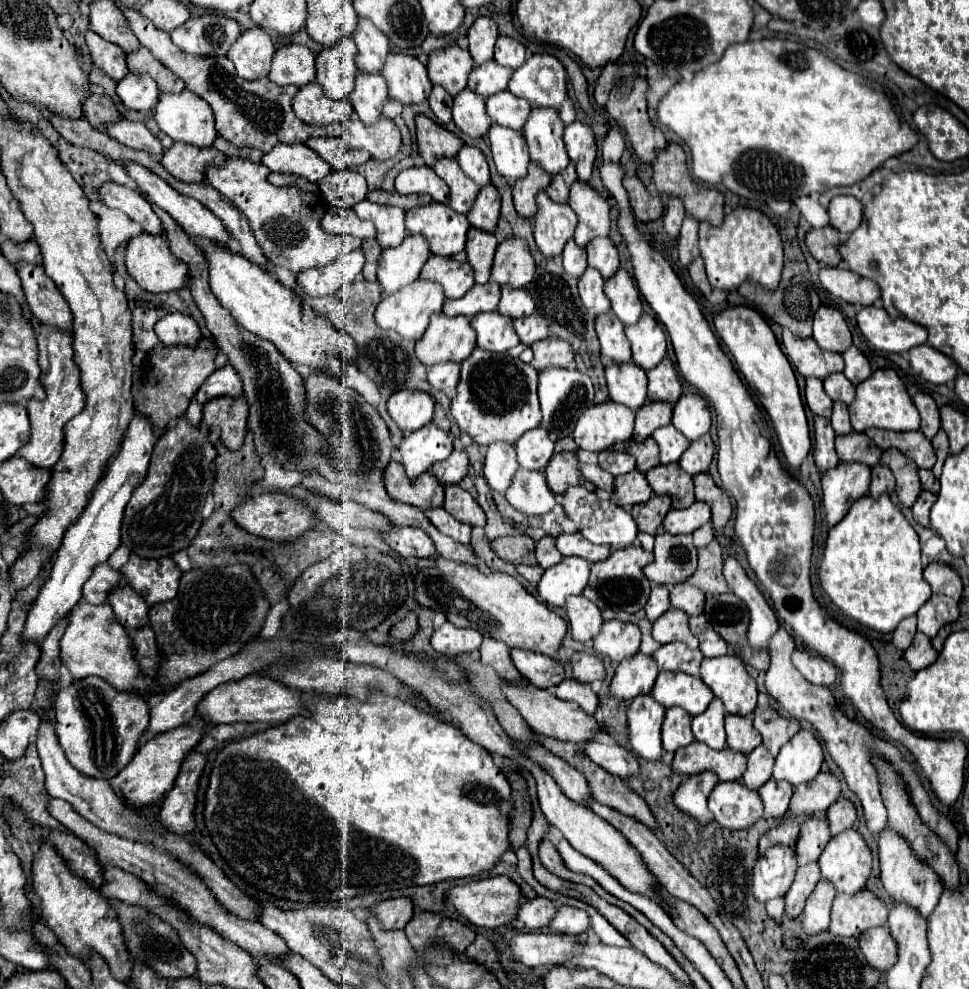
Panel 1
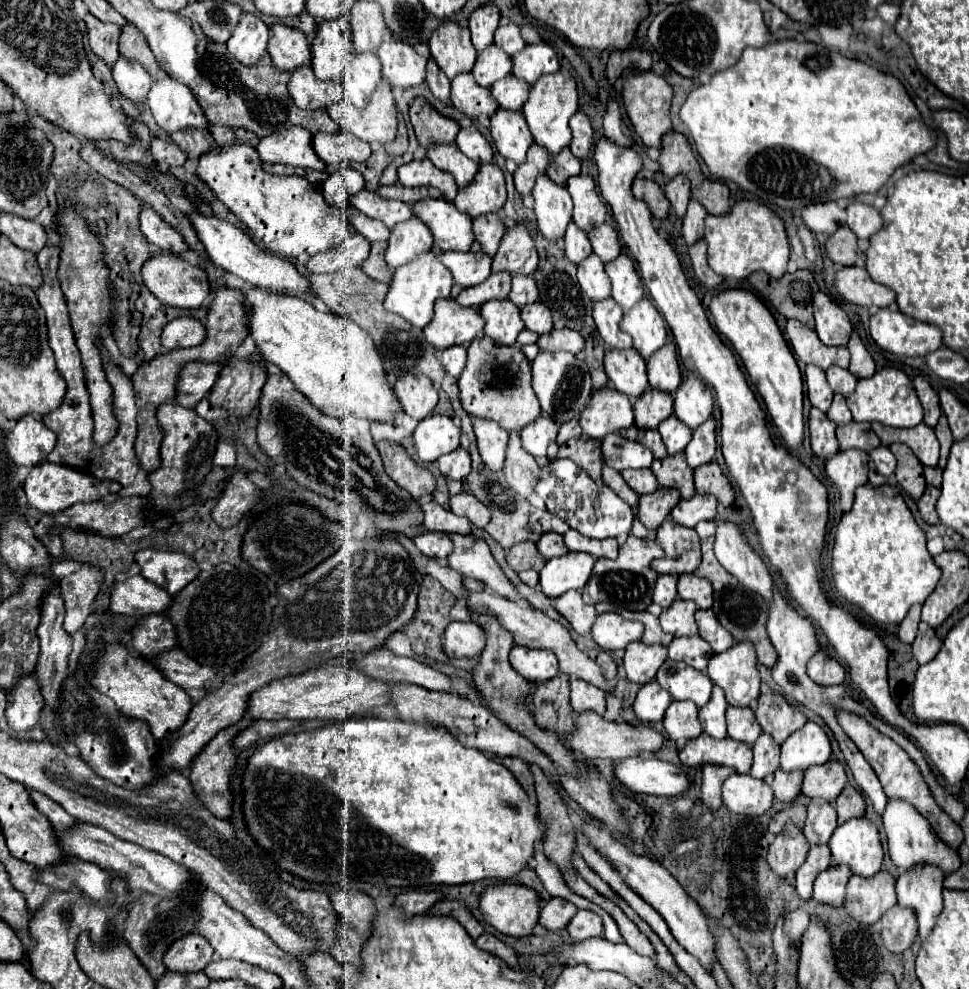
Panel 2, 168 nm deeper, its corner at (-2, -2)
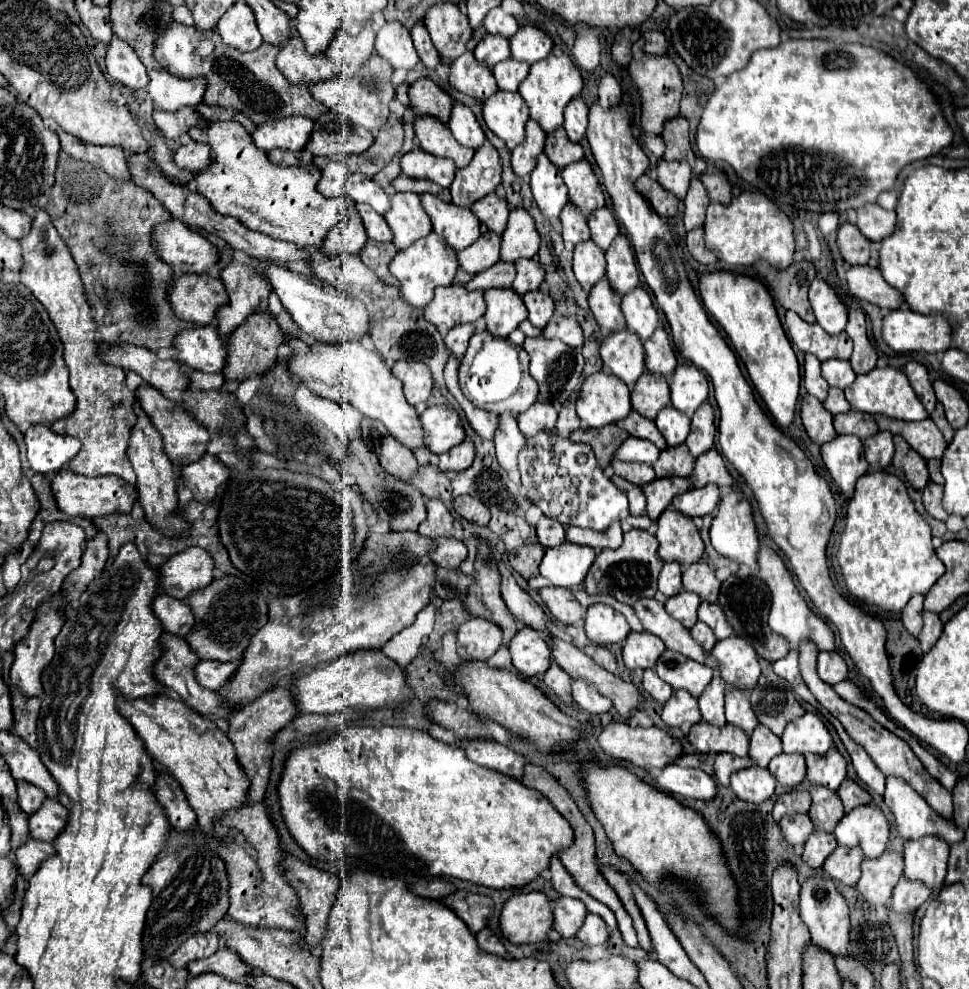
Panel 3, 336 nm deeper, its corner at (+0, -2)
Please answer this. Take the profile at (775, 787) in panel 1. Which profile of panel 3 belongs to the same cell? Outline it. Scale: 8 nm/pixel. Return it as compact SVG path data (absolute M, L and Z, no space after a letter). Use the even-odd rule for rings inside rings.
M779 754L769 762L769 772L777 782L787 788L795 788L805 778L805 758L801 754Z

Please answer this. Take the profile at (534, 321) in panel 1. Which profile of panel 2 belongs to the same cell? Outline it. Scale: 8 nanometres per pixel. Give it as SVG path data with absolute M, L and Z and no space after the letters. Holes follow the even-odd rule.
M535 302L535 304L529 304L529 306L523 306L521 308L521 320L525 324L527 330L535 332L535 334L549 334L553 330L553 324L551 324L551 312Z

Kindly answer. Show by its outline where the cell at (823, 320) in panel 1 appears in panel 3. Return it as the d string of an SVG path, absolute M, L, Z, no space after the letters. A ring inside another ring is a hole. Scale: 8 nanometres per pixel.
M815 278L809 288L809 302L811 308L817 316L817 324L829 332L829 334L839 334L845 330L847 324L847 308L843 302L837 298L835 290L825 282Z

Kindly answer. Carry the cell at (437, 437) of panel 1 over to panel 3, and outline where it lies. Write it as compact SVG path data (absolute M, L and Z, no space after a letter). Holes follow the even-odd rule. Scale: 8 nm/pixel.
M429 406L421 414L425 442L433 454L443 454L465 440L459 414L451 406Z

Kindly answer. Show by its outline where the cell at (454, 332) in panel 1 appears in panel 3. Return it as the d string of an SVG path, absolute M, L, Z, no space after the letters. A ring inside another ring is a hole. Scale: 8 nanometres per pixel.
M463 284L437 288L433 300L425 306L425 320L447 330L463 322L475 322L483 314L483 292L469 292Z

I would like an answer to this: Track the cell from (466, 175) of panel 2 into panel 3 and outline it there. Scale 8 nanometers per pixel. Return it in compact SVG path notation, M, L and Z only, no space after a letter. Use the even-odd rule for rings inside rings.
M415 116L415 136L419 138L423 150L435 156L453 158L457 168L467 166L473 158L473 150L461 146L449 132L449 126L433 120L433 116Z

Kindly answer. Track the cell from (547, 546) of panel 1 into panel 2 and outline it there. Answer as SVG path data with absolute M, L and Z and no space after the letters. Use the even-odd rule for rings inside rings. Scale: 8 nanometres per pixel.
M555 532L543 534L541 540L537 542L537 550L539 550L539 554L545 560L551 560L551 558L557 558L557 556L565 556L567 554L567 548L563 544L563 536L559 536Z

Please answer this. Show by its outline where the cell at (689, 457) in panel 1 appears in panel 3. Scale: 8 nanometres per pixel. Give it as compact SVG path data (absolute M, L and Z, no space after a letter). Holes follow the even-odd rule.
M709 402L701 404L701 410L697 410L693 414L691 432L689 432L687 440L685 440L685 444L689 446L689 450L691 450L691 454L695 458L713 448L713 440L715 440L713 420L715 420L715 416L713 416L713 408L711 408Z

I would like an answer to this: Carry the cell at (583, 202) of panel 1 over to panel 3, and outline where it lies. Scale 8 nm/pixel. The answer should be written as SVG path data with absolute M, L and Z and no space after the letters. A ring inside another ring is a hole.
M579 160L577 164L569 164L561 170L563 180L569 188L569 200L585 214L589 216L597 208L605 204L601 184L587 160Z

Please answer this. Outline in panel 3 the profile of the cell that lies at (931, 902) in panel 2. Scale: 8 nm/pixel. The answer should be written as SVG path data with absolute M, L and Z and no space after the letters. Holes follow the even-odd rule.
M923 836L921 840L905 842L905 878L921 880L931 890L939 890L947 872L949 844L939 836Z

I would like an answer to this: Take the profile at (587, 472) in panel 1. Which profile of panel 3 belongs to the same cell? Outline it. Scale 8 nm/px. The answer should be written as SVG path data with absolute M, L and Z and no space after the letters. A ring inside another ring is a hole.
M613 476L611 478L613 480L613 484L619 488L619 490L623 490L625 494L627 494L627 498L629 498L629 512L633 514L633 516L641 516L641 514L645 514L645 494L643 494L643 490L639 488L639 486L635 486L635 484L629 484L627 480L621 480L619 476Z

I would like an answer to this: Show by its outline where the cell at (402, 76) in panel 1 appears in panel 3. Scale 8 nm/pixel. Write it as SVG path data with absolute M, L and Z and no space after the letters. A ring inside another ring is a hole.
M385 22L385 26L377 32L375 50L379 56L389 60L393 68L409 70L419 62L409 30L399 22Z

